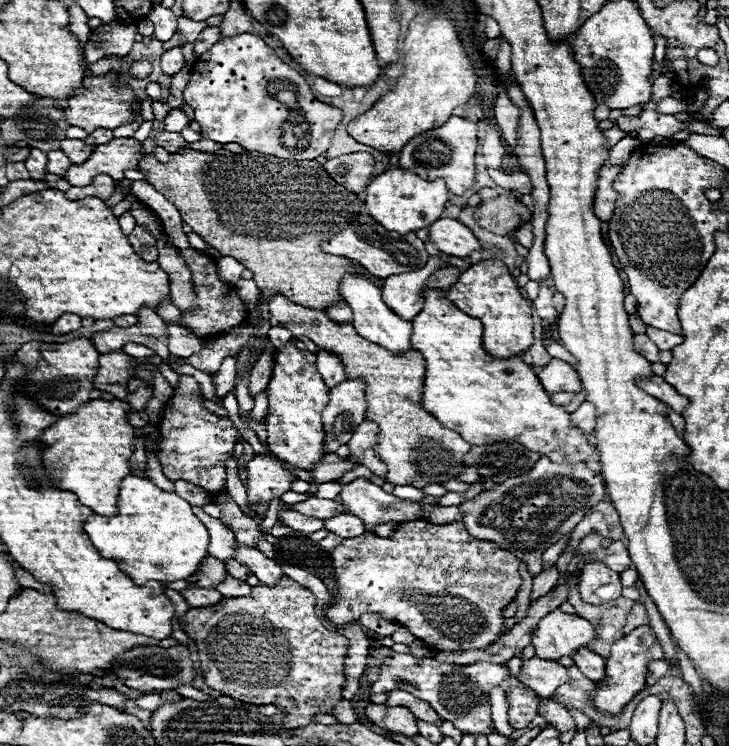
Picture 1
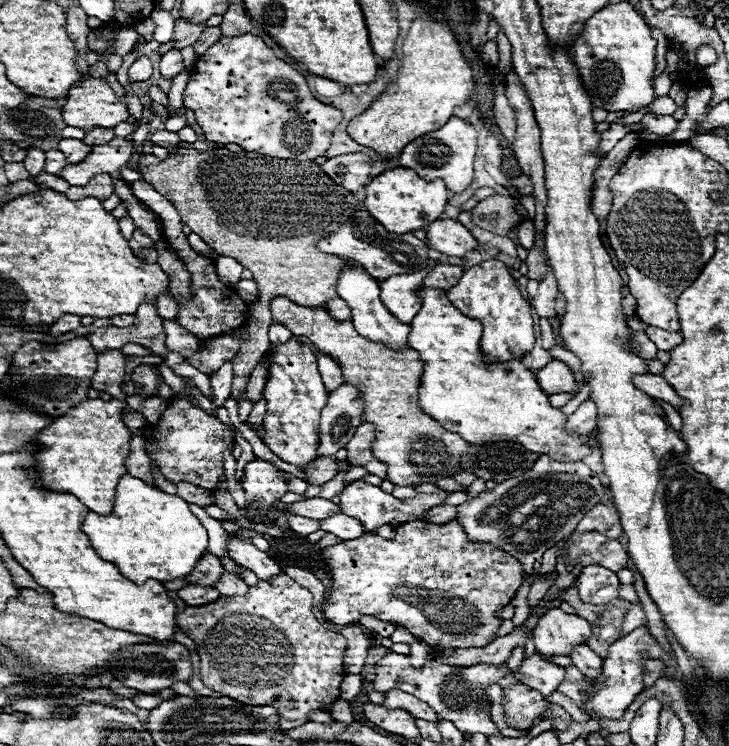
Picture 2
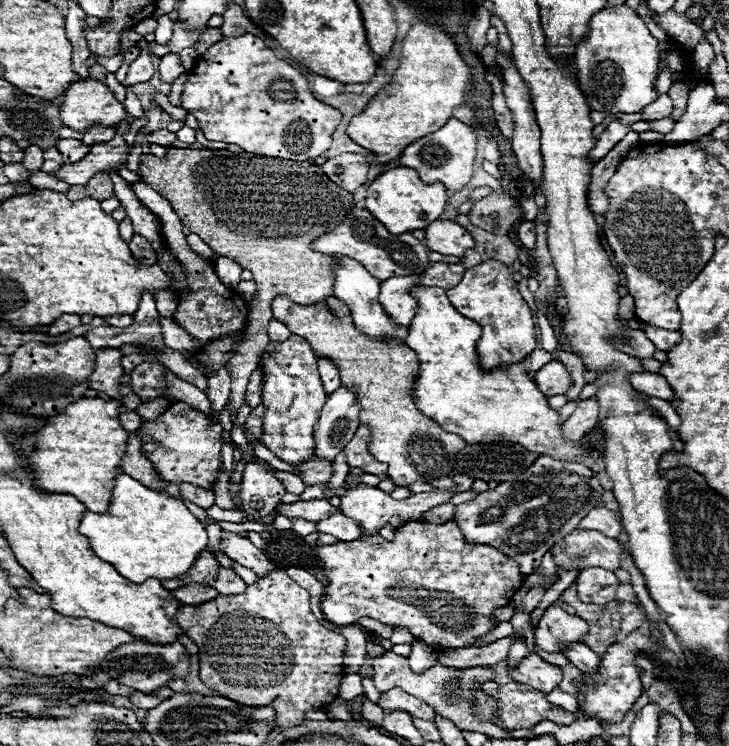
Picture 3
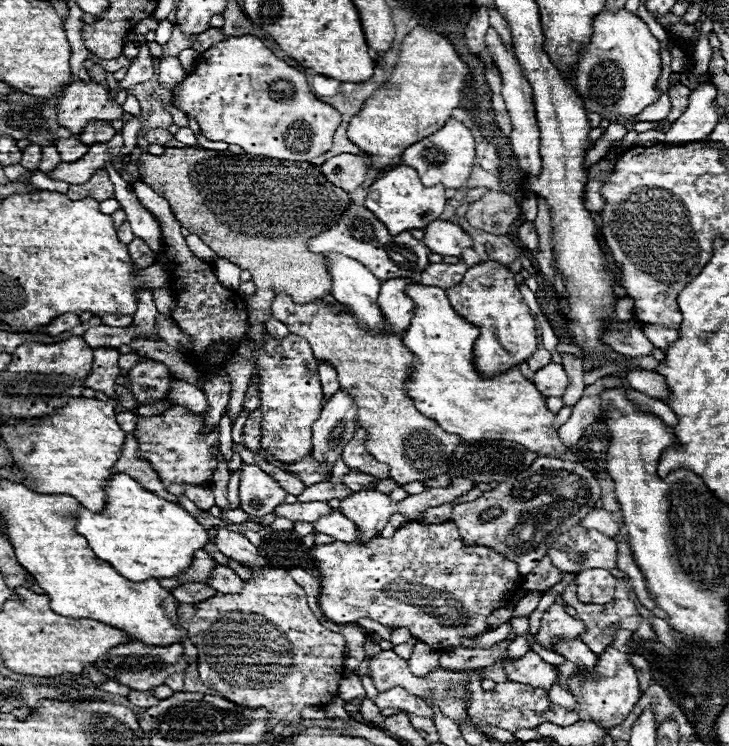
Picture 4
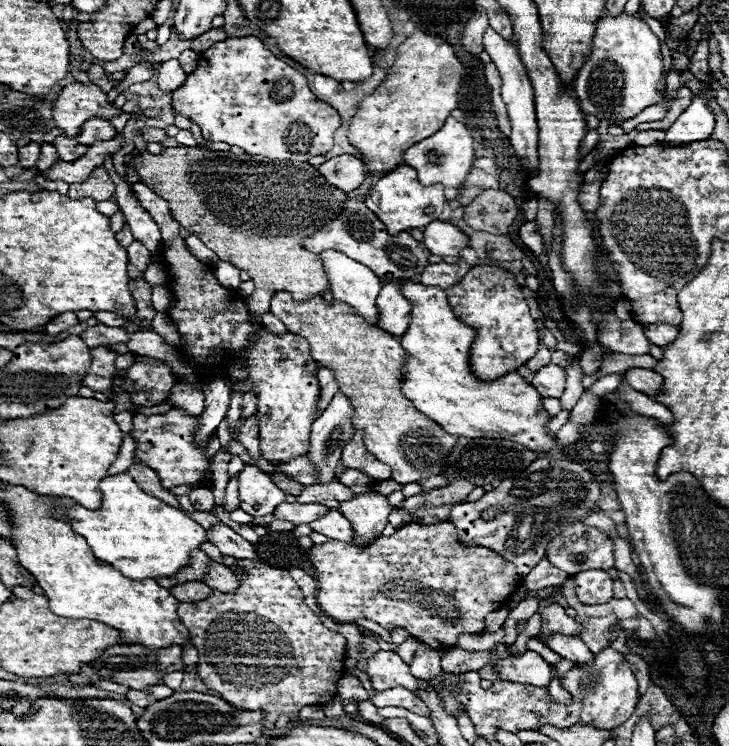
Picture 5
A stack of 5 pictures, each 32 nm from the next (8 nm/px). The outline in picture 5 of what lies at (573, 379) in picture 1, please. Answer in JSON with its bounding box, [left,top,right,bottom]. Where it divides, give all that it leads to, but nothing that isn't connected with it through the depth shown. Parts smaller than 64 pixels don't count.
[532,364,566,398]

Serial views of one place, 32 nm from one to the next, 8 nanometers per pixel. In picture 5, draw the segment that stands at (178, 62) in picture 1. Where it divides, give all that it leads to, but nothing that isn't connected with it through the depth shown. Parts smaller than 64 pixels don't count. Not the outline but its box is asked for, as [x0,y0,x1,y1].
[156,58,186,92]

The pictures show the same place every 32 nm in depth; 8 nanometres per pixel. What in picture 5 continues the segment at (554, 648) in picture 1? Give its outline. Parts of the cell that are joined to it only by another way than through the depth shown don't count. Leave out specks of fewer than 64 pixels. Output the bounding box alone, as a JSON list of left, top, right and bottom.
[538,604,580,640]

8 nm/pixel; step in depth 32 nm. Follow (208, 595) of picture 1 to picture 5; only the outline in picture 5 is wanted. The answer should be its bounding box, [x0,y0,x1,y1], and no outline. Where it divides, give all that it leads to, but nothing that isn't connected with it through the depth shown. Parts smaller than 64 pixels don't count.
[170,582,212,602]

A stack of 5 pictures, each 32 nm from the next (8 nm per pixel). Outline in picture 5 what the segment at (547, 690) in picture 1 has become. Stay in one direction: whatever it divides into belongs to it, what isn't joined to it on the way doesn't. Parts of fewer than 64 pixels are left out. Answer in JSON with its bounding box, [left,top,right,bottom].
[494,650,554,688]

